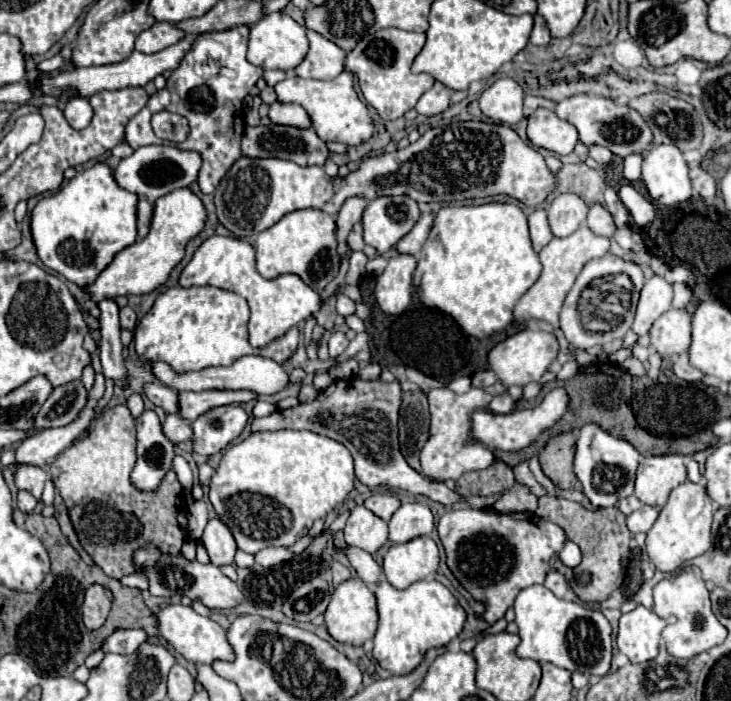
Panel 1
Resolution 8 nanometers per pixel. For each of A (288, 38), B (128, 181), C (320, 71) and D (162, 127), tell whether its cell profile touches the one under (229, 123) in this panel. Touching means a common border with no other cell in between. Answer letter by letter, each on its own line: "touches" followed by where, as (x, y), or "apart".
A: touches (246, 52)
B: touches (197, 153)
C: apart
D: touches (172, 112)

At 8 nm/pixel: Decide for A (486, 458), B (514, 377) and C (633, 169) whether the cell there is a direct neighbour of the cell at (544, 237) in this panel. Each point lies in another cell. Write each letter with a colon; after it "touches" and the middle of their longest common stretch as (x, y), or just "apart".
A: apart
B: apart
C: apart

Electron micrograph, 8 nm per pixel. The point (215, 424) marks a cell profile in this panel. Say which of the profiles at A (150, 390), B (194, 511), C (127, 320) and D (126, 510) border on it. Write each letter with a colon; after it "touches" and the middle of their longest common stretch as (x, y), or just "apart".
A: apart
B: apart
C: apart
D: apart

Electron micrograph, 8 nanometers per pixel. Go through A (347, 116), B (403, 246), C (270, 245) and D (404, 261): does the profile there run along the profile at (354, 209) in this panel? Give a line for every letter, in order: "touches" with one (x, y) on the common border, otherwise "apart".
A: apart
B: apart
C: touches (335, 239)
D: apart

